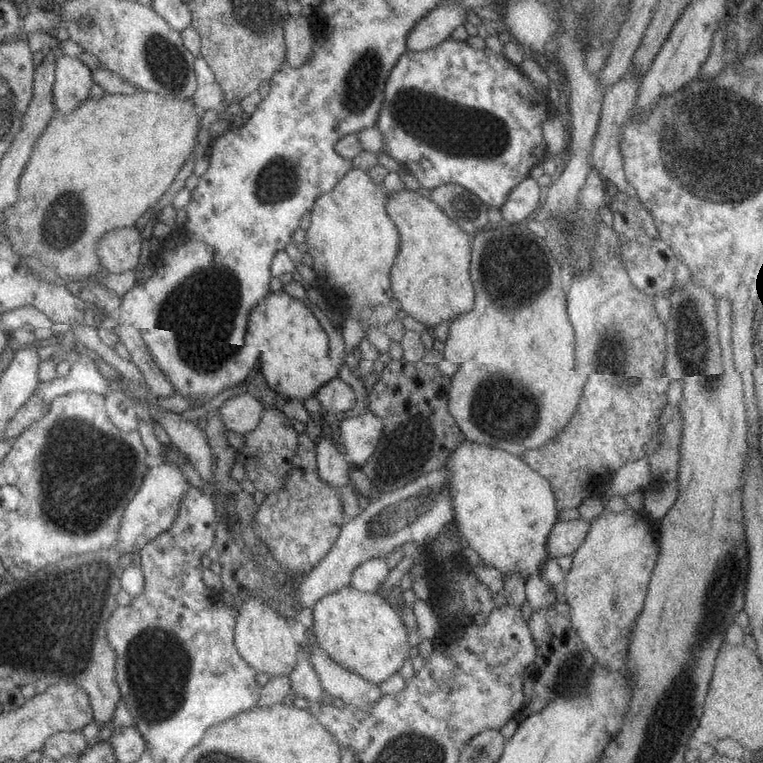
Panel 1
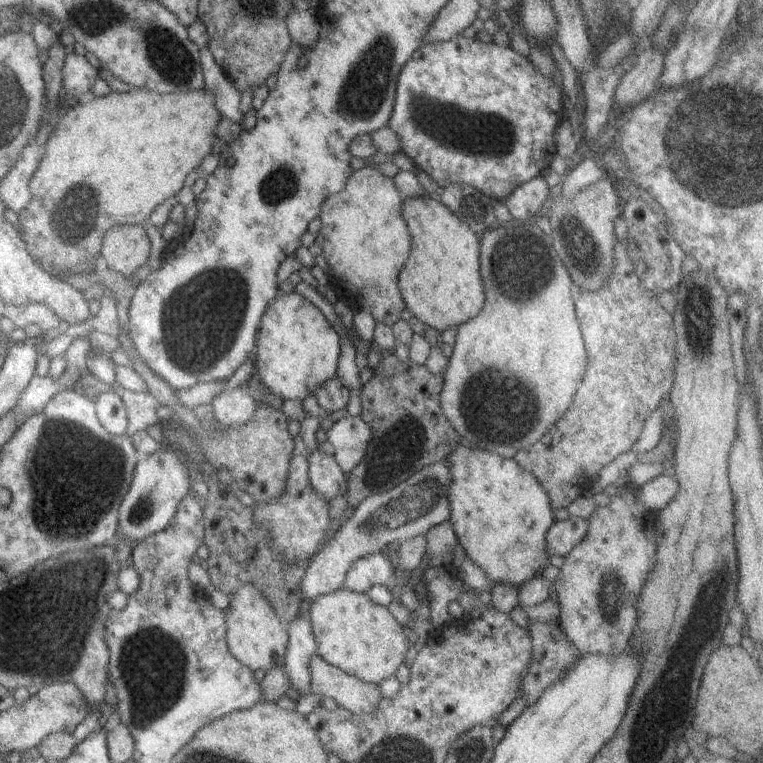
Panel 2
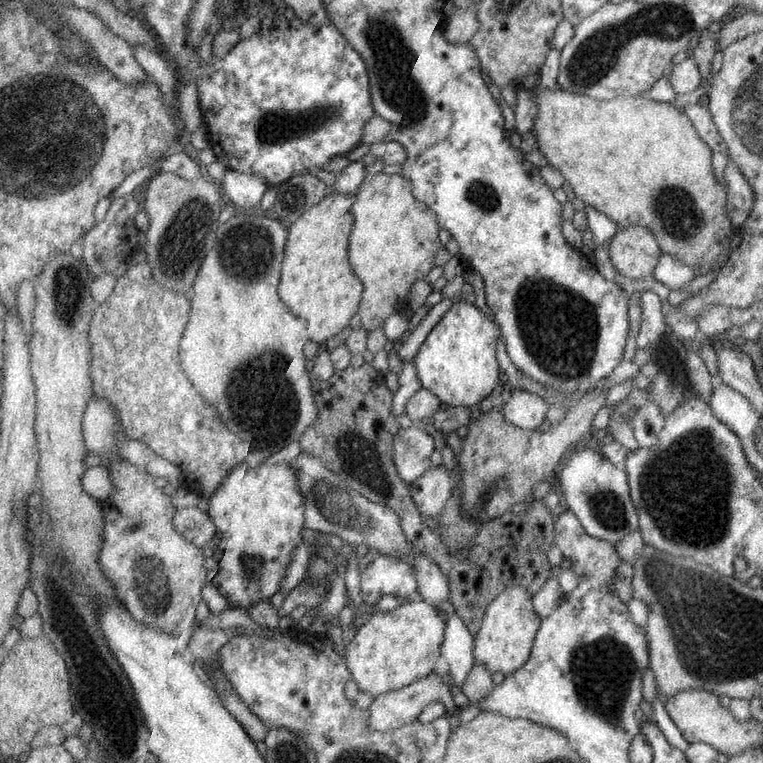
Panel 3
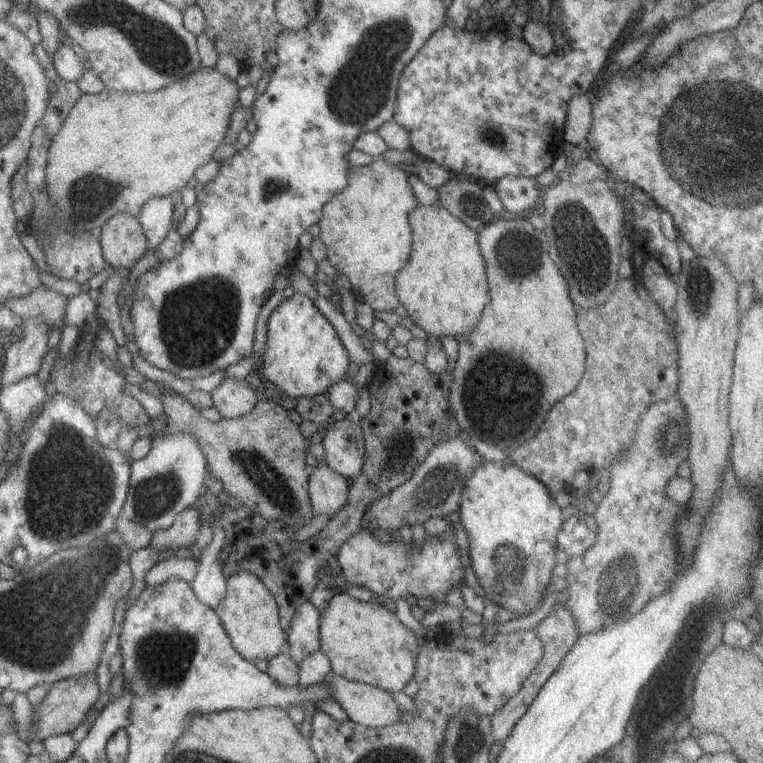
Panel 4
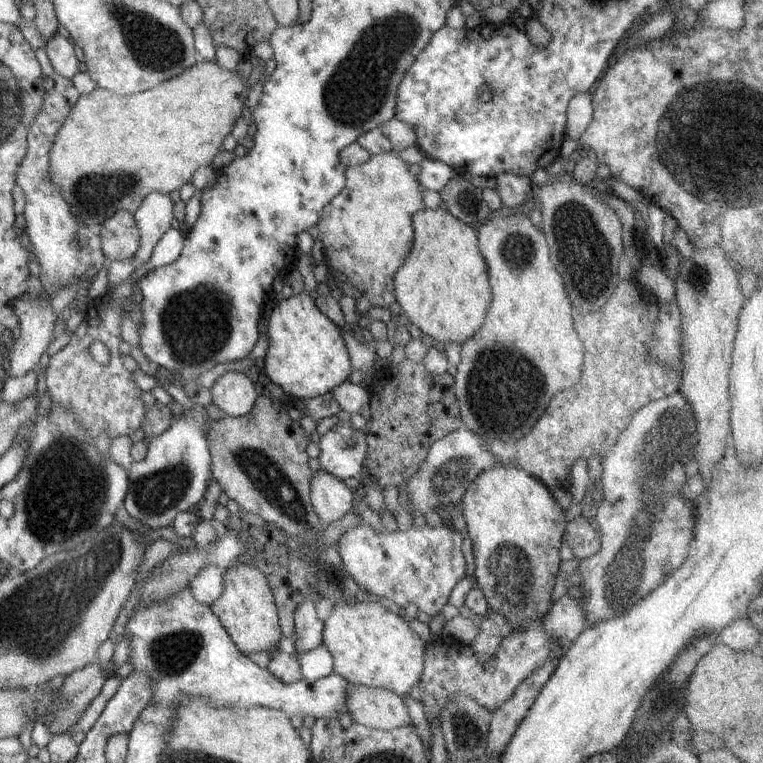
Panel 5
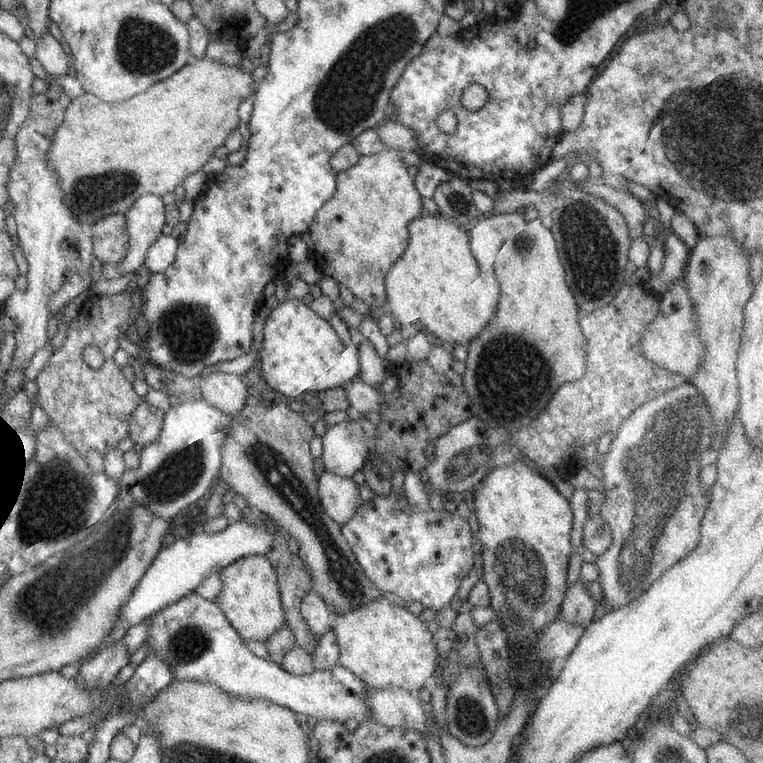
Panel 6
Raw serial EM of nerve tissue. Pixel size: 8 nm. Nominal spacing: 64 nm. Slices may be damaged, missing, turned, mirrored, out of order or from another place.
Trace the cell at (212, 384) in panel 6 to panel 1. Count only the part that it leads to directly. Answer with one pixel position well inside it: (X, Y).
(242, 414)

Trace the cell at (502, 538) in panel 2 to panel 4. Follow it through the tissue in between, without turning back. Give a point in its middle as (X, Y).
(512, 522)

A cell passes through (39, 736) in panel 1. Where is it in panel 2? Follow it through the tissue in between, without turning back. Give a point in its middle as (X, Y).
(59, 707)

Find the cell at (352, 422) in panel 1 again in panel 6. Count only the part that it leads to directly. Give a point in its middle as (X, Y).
(346, 446)

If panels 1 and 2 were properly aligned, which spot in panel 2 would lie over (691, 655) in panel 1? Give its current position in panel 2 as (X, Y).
(682, 655)

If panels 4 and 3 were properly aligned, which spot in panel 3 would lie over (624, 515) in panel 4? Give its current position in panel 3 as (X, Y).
(142, 507)

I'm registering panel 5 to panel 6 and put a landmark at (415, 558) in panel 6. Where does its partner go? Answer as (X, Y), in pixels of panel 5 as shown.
(408, 563)

